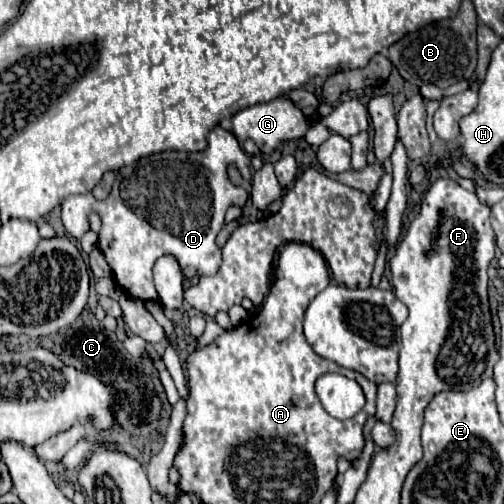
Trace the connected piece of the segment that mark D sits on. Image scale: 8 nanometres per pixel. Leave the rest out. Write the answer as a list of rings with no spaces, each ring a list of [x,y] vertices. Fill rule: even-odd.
[[[217,126],[209,134],[209,146],[203,152],[159,152],[121,168],[111,196],[103,202],[95,200],[91,192],[69,196],[61,204],[63,226],[79,240],[85,234],[85,218],[97,212],[101,216],[99,248],[111,266],[115,284],[131,298],[155,302],[151,268],[161,256],[175,257],[185,279],[217,274],[221,250],[216,238],[225,224],[225,212],[231,204],[245,206],[249,198],[245,188],[231,184],[227,176],[229,164],[237,164],[243,178],[251,178],[249,156],[231,132]],[[131,202],[137,204],[137,210],[131,208]]]

